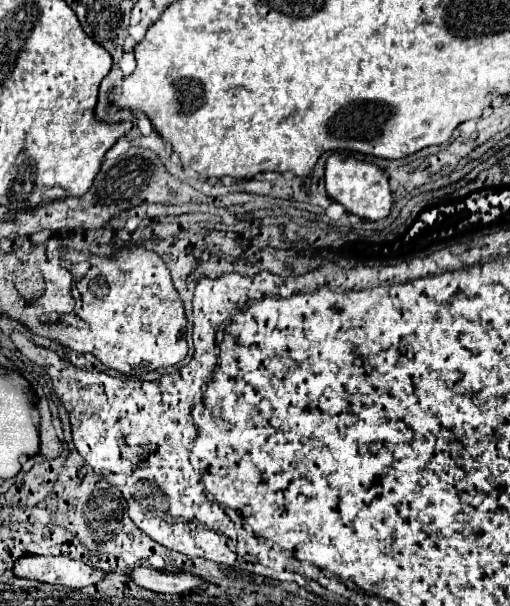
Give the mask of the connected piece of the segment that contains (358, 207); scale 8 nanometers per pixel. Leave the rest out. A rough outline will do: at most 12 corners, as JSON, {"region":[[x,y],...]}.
{"region":[[348,152],[326,160],[326,192],[372,222],[394,202],[388,176]]}

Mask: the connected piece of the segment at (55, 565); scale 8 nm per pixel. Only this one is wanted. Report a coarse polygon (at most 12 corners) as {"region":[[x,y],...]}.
{"region":[[22,556],[14,574],[84,588],[106,572],[64,556]]}

